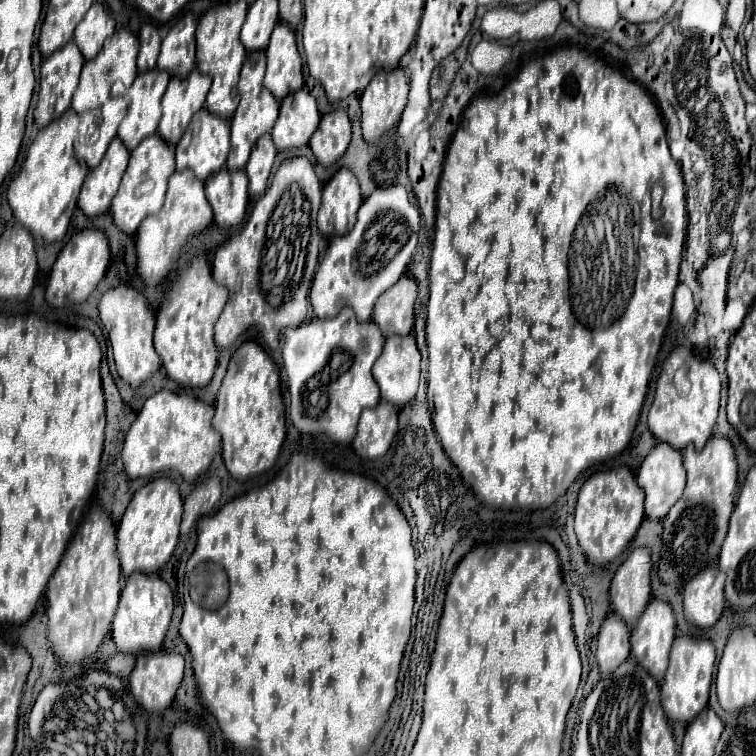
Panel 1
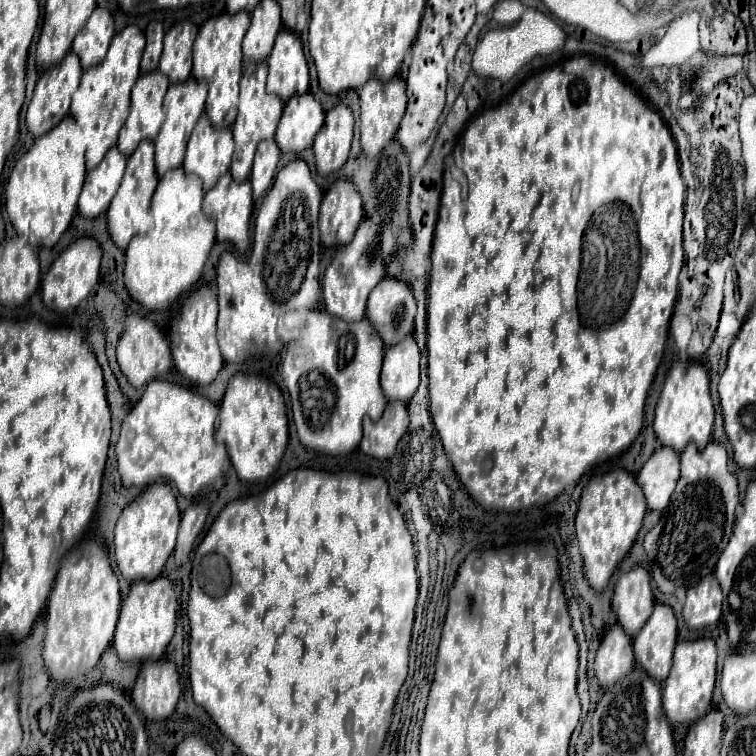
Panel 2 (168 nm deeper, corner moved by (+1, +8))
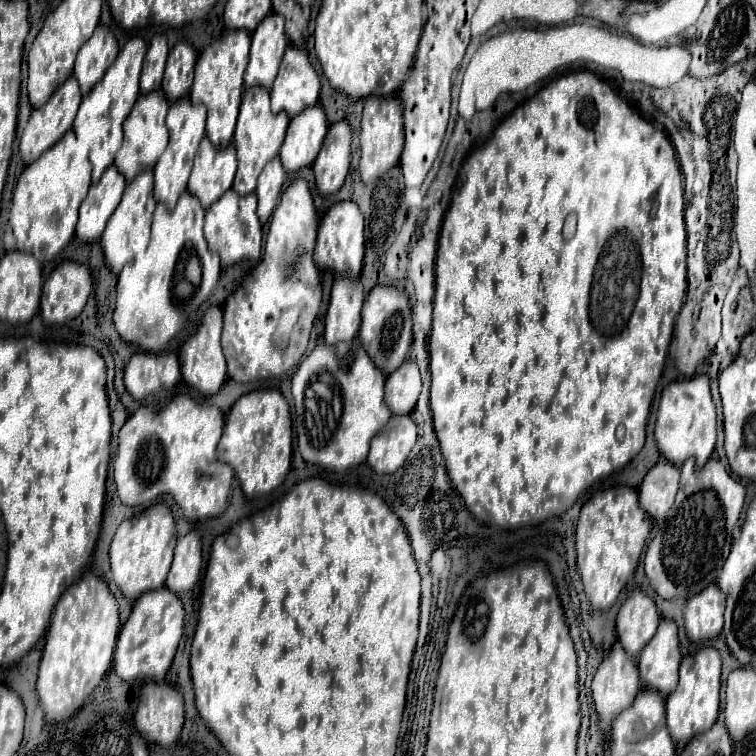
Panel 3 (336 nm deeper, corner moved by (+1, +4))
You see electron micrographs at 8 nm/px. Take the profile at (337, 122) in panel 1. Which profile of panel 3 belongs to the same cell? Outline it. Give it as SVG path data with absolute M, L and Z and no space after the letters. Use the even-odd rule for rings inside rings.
M339 121L329 127L325 145L313 163L315 185L323 197L337 193L345 183L351 163L351 135L353 133L347 121Z

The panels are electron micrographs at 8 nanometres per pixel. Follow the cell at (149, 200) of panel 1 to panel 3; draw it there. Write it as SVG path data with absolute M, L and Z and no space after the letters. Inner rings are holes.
M143 171L139 173L125 189L121 205L117 207L117 213L109 219L109 225L105 227L105 233L101 235L101 249L105 253L105 263L111 269L111 273L119 275L121 269L129 263L133 263L135 255L145 251L149 245L149 233L151 233L151 221L153 221L153 211L155 211L155 201L153 201L153 171Z

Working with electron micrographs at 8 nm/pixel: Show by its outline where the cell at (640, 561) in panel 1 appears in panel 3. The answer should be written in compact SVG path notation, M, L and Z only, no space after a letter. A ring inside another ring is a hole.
M635 589L617 615L617 635L629 657L637 657L641 649L657 633L661 615L657 613L655 601L643 591Z

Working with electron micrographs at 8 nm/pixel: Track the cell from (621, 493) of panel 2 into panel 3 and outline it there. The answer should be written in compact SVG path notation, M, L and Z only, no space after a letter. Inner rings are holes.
M631 487L597 493L583 505L575 533L577 569L593 611L607 611L617 601L621 589L637 569L649 531L651 517L639 507L637 491Z

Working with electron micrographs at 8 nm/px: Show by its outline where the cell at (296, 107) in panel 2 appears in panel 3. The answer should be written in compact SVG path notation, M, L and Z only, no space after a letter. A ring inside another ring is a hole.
M315 105L313 109L305 109L305 113L299 113L291 119L285 145L279 153L279 159L287 173L297 173L299 169L313 165L327 129L329 123L325 111L319 105Z

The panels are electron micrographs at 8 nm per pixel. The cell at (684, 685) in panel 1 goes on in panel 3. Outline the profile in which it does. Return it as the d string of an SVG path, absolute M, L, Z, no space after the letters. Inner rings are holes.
M705 647L695 655L689 655L681 661L679 669L679 685L677 689L667 697L667 725L669 733L675 743L689 743L695 735L701 735L713 727L719 715L719 689L721 689L721 657L719 651L713 647Z

